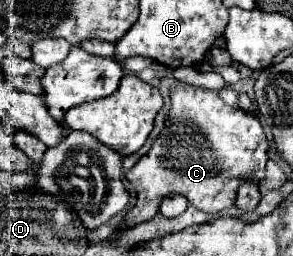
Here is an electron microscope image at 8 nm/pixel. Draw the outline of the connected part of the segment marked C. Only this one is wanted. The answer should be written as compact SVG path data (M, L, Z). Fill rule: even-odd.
M181 83L175 85L165 129L127 173L127 179L137 191L137 203L127 211L121 227L151 219L159 209L159 199L167 193L185 195L191 205L205 213L231 207L243 179L261 181L265 177L267 149L269 143L257 117L239 107L223 105L223 99L215 91Z

